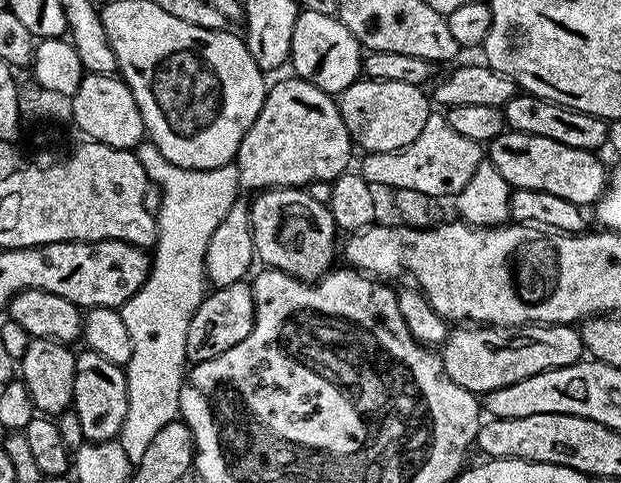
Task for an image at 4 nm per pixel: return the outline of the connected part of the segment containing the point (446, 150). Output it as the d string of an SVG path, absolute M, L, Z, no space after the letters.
M431 112L420 136L404 150L388 153L367 152L358 165L359 172L371 185L384 185L390 189L414 189L441 199L457 196L464 185L472 179L479 165L484 161L483 146L457 133L448 124L443 112Z

